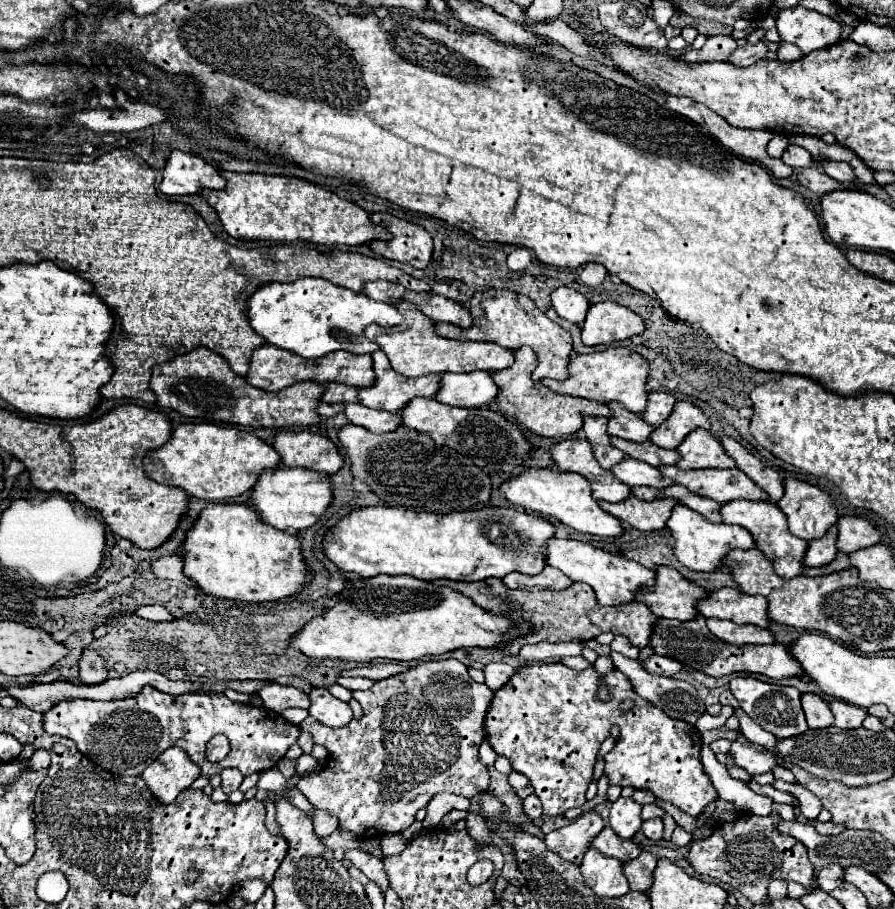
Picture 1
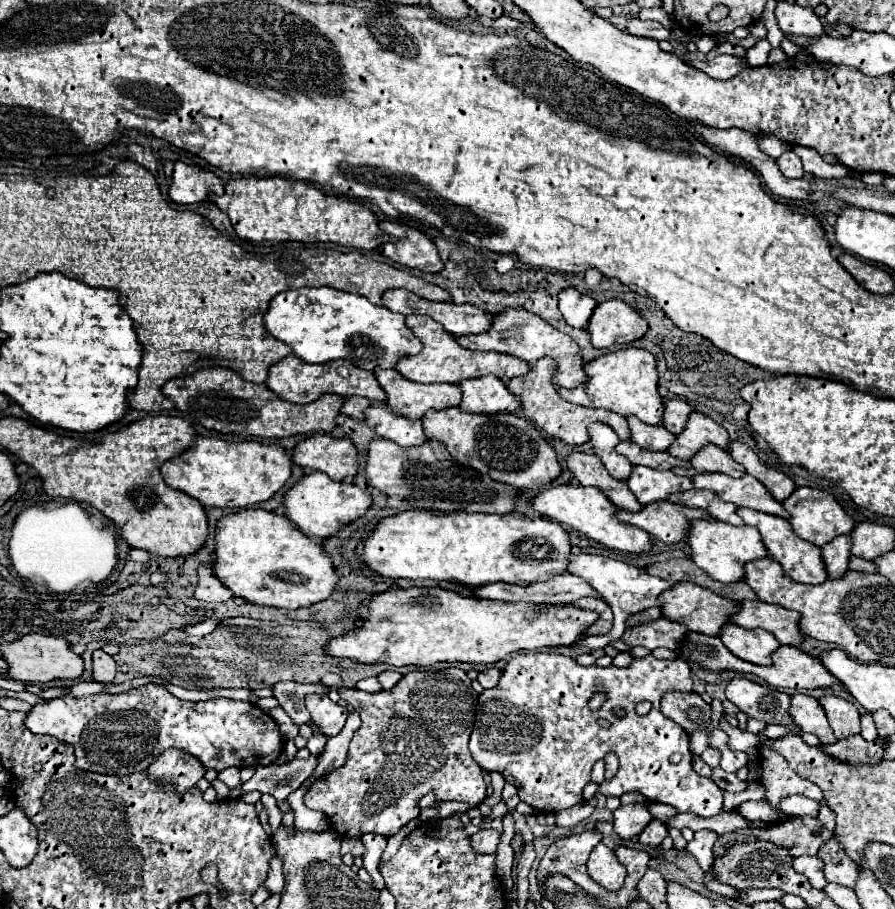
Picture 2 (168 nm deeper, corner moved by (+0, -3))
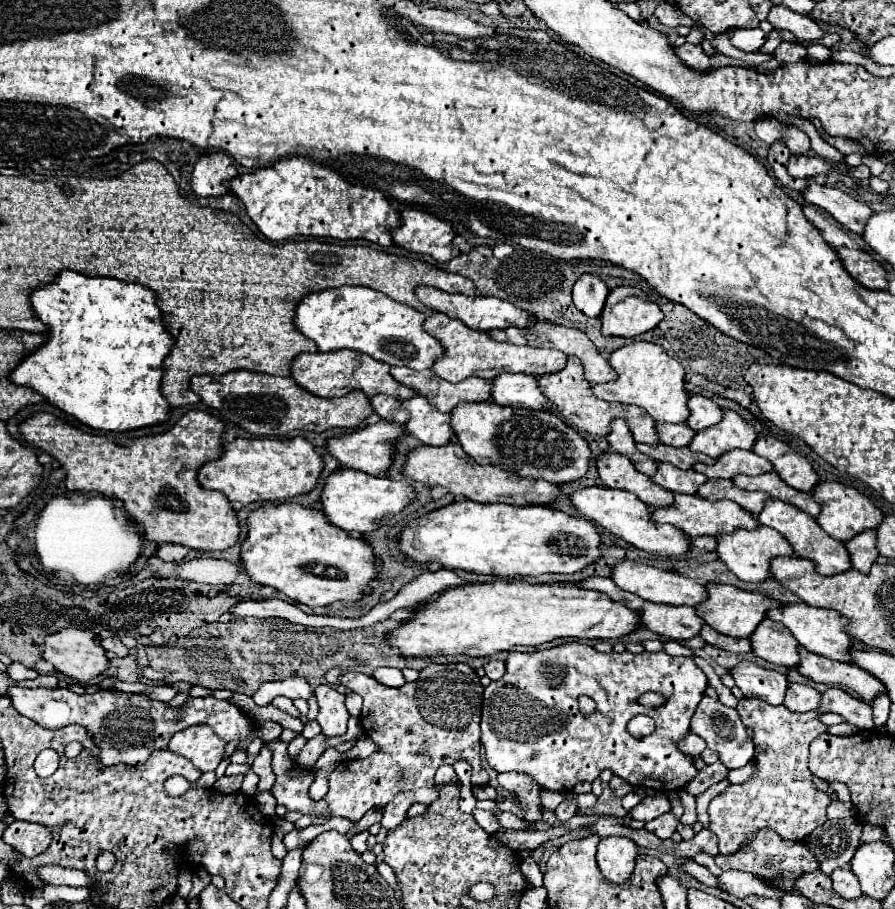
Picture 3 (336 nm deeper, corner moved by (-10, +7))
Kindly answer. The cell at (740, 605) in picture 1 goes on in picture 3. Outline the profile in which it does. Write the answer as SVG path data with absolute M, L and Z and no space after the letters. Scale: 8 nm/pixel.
M780 604L778 608L772 608L766 616L770 616L772 620L782 622L786 628L790 628L792 636L800 642L800 646L804 646L806 650L814 652L814 654L822 654L828 656L832 660L848 660L850 662L850 636L844 632L848 618L840 616L834 610L826 610L826 608L816 608L816 606L808 606L808 604Z

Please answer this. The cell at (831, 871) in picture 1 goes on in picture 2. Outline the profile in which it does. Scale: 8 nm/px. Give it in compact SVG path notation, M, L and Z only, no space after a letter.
M798 856L798 858L794 858L792 868L798 874L804 874L814 888L820 888L822 890L828 884L826 878L824 878L824 872L822 872L824 864L816 856Z

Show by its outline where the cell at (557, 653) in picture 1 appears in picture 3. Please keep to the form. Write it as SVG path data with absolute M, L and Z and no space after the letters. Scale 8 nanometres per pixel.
M618 560L612 566L612 574L610 574L612 582L632 594L638 594L643 600L650 602L658 602L658 604L670 604L670 606L696 606L706 598L706 590L704 586L700 586L698 582L680 576L678 572L670 572L670 570L660 570L642 562L634 562L634 560Z

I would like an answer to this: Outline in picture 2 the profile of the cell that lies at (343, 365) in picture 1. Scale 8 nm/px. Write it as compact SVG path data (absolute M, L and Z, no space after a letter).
M290 354L290 356L282 358L280 362L276 362L274 366L270 366L266 386L274 394L278 394L282 400L288 400L292 404L308 404L308 402L318 400L324 394L338 394L342 398L364 396L364 398L374 400L374 402L384 402L386 400L386 392L380 388L374 372L356 368L348 360L332 360L324 362L324 364L308 364L308 362L300 360L300 358L296 358L294 354Z

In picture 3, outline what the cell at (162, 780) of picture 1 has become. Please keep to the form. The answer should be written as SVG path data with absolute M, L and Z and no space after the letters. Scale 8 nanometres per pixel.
M192 726L178 734L168 744L168 750L188 758L200 772L216 770L220 760L224 758L226 742L210 732L208 726Z

